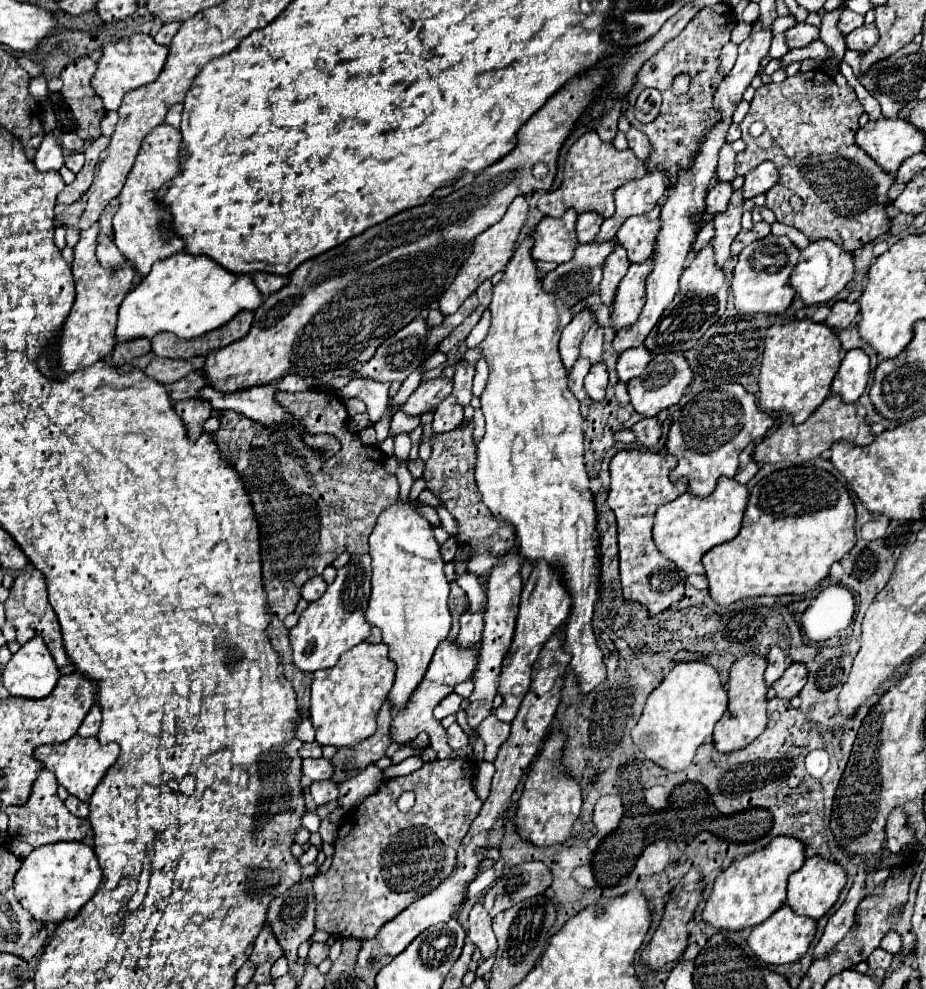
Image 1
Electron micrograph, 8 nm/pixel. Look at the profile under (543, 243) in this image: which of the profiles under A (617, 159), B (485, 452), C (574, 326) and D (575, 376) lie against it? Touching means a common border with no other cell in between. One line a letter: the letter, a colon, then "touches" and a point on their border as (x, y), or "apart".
A: touches (564, 213)
B: touches (531, 248)
C: apart
D: apart

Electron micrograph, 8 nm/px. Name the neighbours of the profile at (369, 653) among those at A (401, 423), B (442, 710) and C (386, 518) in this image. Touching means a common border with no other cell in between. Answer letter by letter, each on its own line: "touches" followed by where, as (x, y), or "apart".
A: apart
B: apart
C: touches (395, 668)

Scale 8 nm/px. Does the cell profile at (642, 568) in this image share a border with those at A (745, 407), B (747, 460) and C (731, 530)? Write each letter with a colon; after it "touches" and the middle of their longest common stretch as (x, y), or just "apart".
A: touches (674, 468)
B: apart
C: touches (654, 540)

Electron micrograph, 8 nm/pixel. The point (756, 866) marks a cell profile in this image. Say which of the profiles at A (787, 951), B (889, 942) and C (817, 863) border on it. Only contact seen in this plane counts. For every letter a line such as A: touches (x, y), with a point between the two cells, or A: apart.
A: touches (769, 915)
B: apart
C: touches (788, 878)

